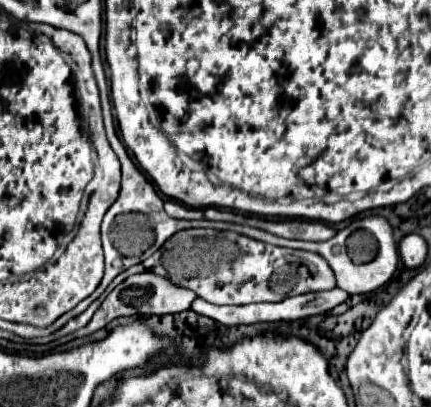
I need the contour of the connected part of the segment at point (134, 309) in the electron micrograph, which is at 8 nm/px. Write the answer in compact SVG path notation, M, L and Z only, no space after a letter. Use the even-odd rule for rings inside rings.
M139 273L139 275L131 275L129 279L125 279L119 287L115 287L109 297L103 301L103 305L97 309L97 313L93 315L91 323L85 325L83 329L79 329L75 333L75 337L85 337L91 335L99 329L103 329L107 323L111 323L117 317L149 317L149 315L173 315L173 313L181 313L187 311L191 307L191 303L195 301L195 293L191 289L183 289L173 285L169 279L161 279L155 273Z

